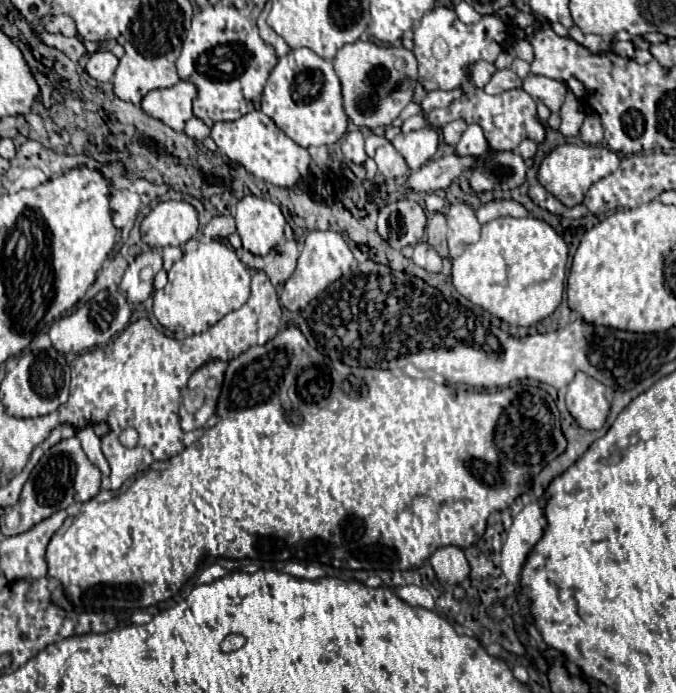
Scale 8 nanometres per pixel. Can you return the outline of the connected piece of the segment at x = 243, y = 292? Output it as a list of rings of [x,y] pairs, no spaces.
[[[189,240],[183,252],[183,258],[169,270],[167,286],[153,294],[153,314],[163,328],[193,336],[209,330],[225,314],[241,308],[249,300],[251,274],[249,268],[237,258],[235,250],[217,240]]]

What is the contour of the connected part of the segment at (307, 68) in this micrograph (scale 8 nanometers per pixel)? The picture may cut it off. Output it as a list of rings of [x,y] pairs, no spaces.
[[[309,48],[291,50],[279,60],[265,84],[261,110],[303,148],[335,144],[345,134],[349,122],[343,112],[341,86],[333,64]]]

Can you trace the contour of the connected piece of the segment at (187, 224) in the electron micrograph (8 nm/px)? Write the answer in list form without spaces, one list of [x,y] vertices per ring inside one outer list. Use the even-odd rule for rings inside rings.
[[[161,202],[141,222],[141,240],[151,248],[183,246],[197,234],[197,212],[187,202]]]

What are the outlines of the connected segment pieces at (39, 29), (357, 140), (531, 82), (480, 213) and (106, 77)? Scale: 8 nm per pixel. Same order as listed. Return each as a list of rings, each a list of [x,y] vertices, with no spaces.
[[[33,24],[33,32],[39,36],[39,40],[51,48],[57,48],[59,52],[63,52],[65,56],[69,56],[71,60],[79,60],[85,54],[85,46],[79,38],[67,38],[61,34],[49,34],[43,30],[43,24]]]
[[[359,130],[349,132],[343,138],[341,150],[343,150],[345,158],[355,162],[355,164],[365,164],[365,160],[367,160],[367,154],[365,154],[365,148],[363,148],[363,134]]]
[[[529,74],[523,80],[523,90],[533,100],[543,102],[551,112],[559,112],[563,100],[565,100],[565,92],[567,92],[561,82],[545,78],[545,76],[535,76],[535,74]]]
[[[495,200],[495,202],[489,202],[489,204],[483,204],[479,210],[477,210],[477,220],[481,224],[485,222],[491,222],[495,218],[503,218],[503,216],[513,216],[513,218],[521,218],[521,216],[527,216],[527,210],[515,202],[515,200]]]
[[[99,50],[89,56],[85,72],[89,76],[93,76],[93,80],[97,80],[97,82],[109,82],[115,74],[117,64],[119,64],[119,60],[109,50]]]

